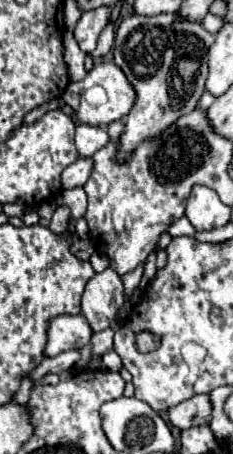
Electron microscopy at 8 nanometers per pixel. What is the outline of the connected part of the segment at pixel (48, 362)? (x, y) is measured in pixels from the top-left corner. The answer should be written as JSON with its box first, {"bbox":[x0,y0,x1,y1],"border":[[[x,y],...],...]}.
{"bbox":[29,352,79,382],"border":[[[63,352],[55,358],[43,358],[41,364],[29,372],[29,378],[33,382],[39,382],[45,374],[53,372],[53,374],[59,374],[59,372],[65,372],[65,370],[71,370],[73,364],[79,360],[79,352]]]}

